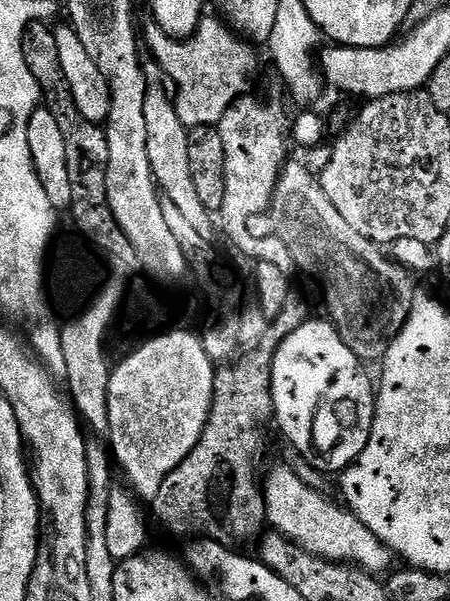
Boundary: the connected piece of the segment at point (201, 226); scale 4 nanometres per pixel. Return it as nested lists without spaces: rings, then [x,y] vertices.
[[[146,63],[143,64],[142,70],[146,76],[144,119],[148,126],[148,163],[152,163],[154,182],[158,184],[165,200],[176,203],[180,215],[188,219],[193,230],[198,231],[202,237],[213,238],[214,225],[210,222],[212,213],[204,207],[204,203],[200,203],[200,195],[196,195],[196,183],[192,180],[192,163],[188,163],[190,130],[180,119],[175,98],[168,88],[168,78],[162,68],[157,63]]]

